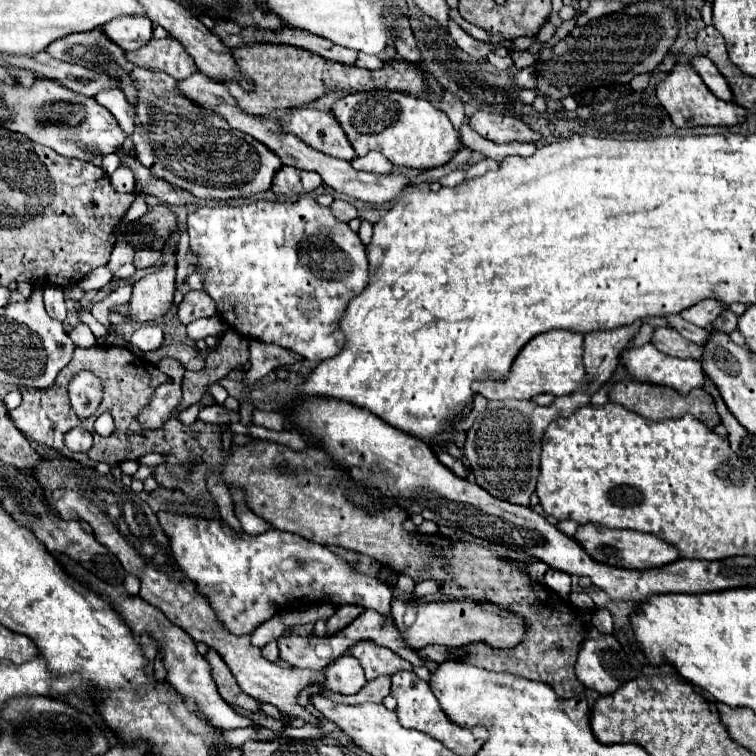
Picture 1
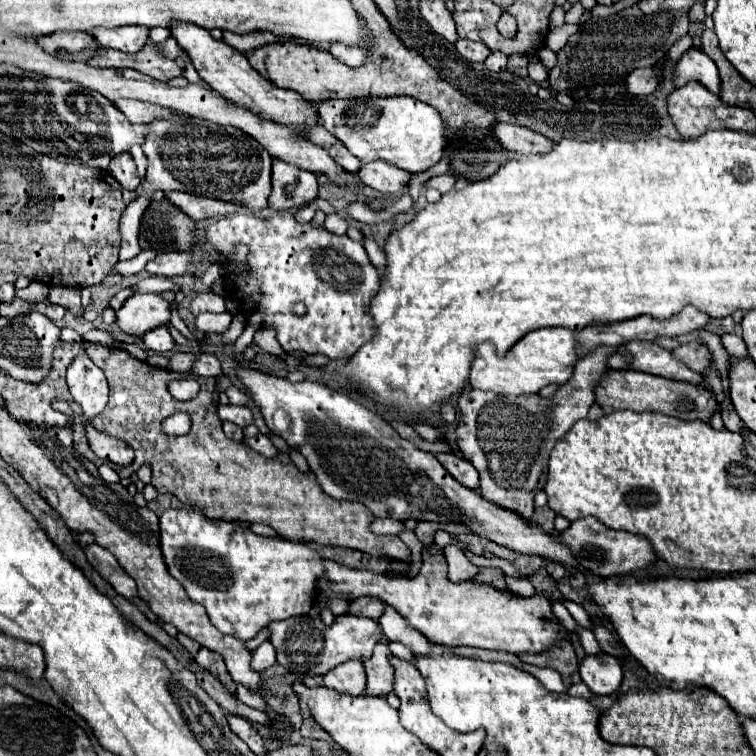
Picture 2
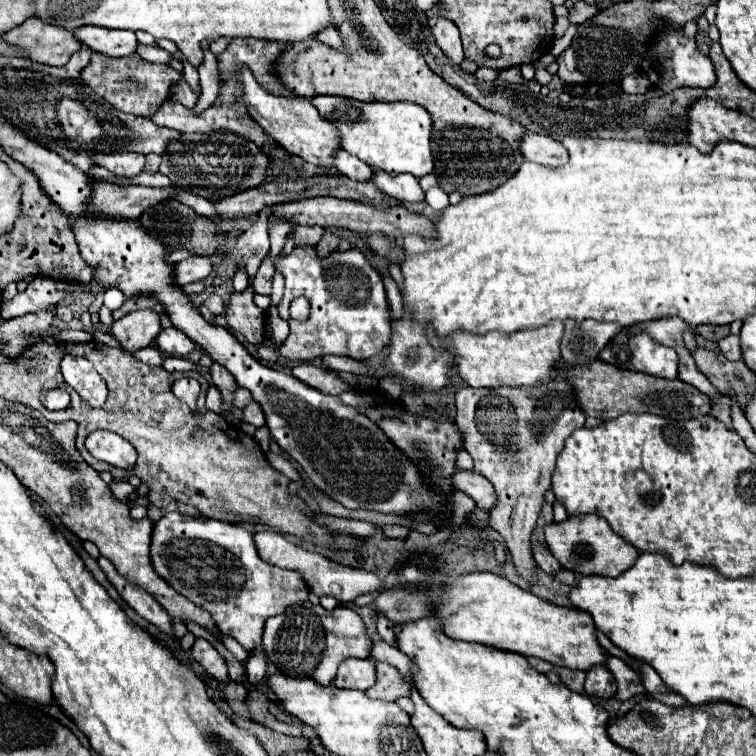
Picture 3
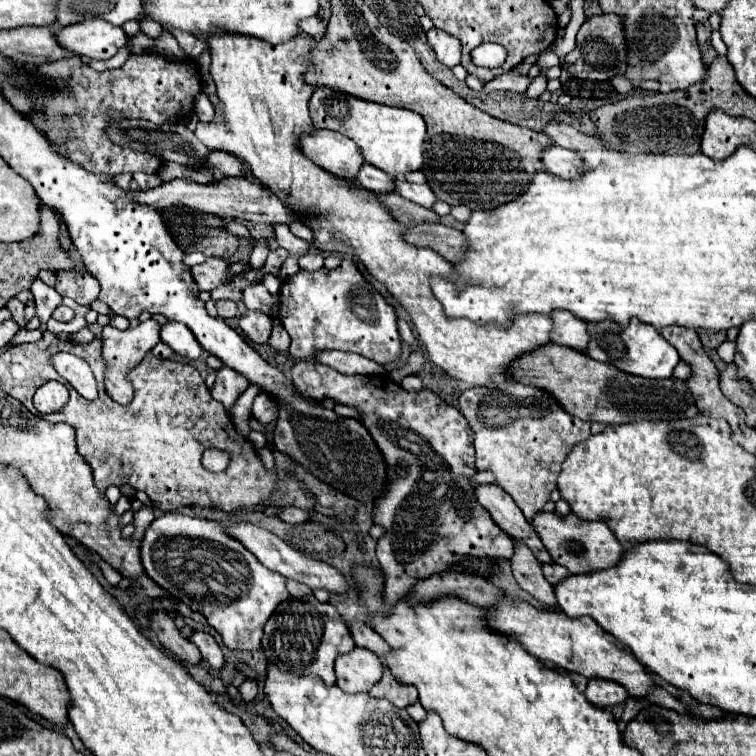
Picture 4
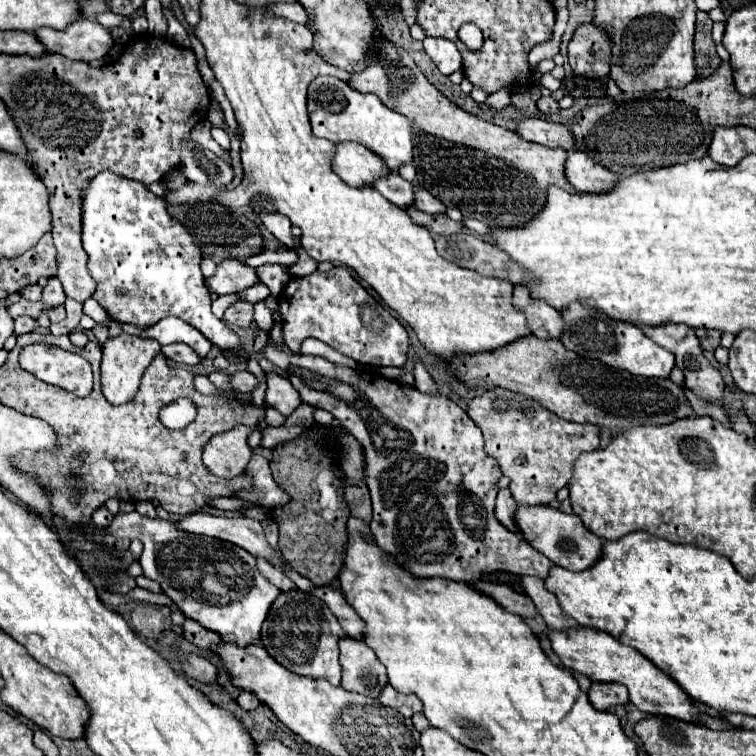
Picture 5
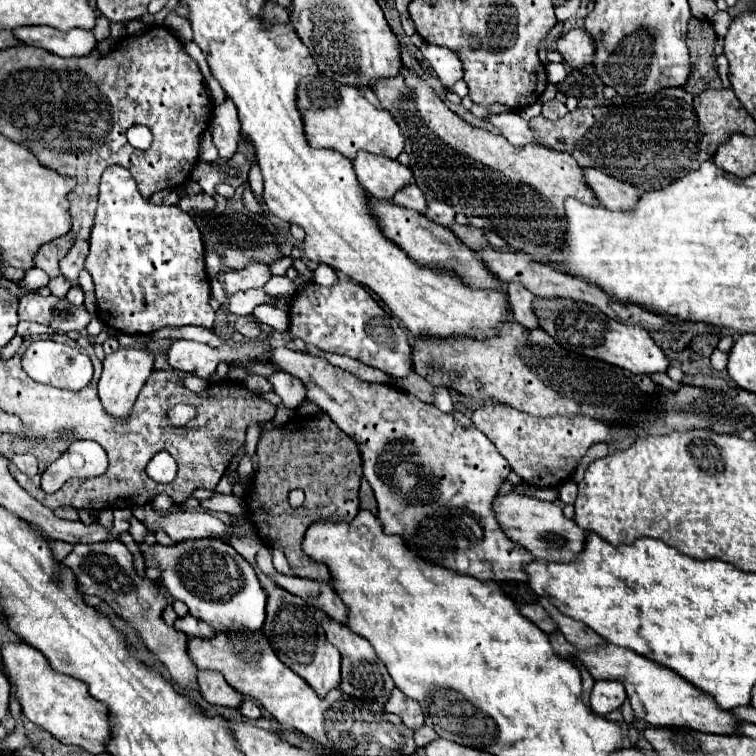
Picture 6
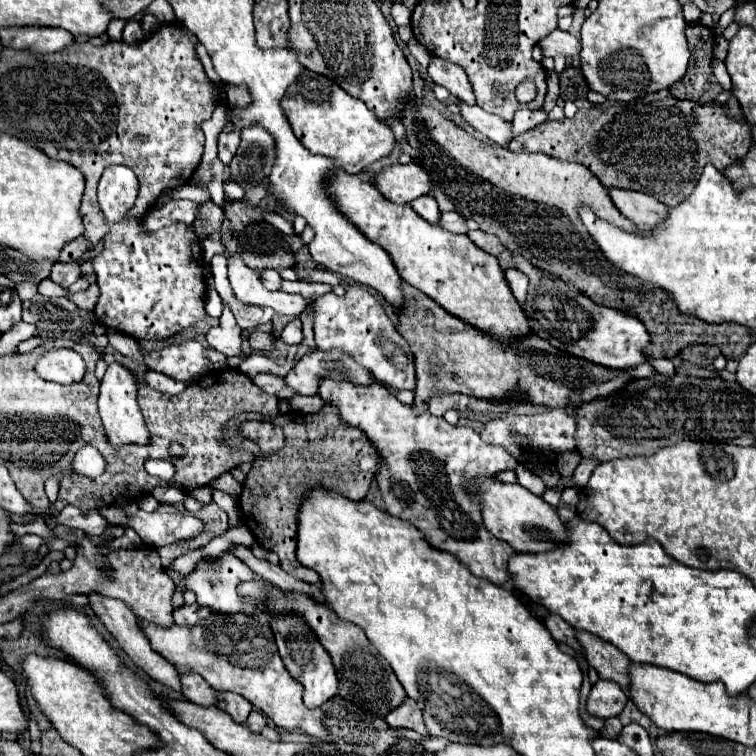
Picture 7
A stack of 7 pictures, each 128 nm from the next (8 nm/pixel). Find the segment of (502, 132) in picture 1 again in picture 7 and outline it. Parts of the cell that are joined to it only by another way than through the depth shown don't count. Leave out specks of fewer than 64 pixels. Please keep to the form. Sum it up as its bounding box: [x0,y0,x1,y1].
[606,188,666,230]

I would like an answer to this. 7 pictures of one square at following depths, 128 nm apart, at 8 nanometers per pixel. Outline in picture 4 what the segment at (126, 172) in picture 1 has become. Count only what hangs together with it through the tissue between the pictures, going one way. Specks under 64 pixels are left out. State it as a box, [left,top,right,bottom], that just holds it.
[32,54,202,174]

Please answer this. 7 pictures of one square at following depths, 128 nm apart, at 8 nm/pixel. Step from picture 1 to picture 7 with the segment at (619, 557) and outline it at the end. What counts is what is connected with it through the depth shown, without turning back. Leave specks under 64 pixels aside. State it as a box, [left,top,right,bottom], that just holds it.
[474,480,568,554]

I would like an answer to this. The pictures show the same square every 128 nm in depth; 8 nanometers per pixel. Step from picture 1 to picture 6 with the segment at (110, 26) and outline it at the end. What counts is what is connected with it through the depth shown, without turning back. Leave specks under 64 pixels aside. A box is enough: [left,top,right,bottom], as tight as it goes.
[14,26,98,58]

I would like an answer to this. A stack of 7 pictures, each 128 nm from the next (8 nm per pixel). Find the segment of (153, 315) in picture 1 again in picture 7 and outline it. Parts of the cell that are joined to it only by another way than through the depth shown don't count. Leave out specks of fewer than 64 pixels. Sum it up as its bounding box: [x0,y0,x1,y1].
[98,362,148,446]

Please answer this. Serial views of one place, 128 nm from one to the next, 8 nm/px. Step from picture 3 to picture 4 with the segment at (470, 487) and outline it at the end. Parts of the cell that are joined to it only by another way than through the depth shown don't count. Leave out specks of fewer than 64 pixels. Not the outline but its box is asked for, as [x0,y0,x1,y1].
[474,484,552,564]

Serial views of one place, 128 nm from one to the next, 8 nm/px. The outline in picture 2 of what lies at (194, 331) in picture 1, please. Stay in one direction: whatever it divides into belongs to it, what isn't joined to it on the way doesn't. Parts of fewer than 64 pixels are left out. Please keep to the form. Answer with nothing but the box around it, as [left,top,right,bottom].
[196,312,232,334]

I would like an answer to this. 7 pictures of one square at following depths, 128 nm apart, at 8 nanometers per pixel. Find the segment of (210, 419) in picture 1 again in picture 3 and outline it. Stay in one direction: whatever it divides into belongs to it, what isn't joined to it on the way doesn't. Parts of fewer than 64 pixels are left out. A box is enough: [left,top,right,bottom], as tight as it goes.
[242,402,266,428]

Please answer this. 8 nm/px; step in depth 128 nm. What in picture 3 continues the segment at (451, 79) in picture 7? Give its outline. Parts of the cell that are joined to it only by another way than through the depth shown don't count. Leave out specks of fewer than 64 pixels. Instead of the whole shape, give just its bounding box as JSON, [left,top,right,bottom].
[428,16,464,64]

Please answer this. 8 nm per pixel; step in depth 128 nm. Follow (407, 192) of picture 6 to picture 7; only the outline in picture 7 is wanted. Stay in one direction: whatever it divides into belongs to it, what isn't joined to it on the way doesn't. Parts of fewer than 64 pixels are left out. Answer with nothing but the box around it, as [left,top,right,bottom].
[410,196,440,224]

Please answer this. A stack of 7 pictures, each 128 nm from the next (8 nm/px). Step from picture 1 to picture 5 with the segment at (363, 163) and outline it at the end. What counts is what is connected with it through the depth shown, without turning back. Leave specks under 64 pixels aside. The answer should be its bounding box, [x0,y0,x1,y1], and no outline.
[414,188,444,214]

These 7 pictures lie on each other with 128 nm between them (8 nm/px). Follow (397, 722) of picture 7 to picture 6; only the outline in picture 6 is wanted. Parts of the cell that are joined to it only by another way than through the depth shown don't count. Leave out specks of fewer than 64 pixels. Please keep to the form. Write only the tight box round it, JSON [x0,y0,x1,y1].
[386,688,424,730]

